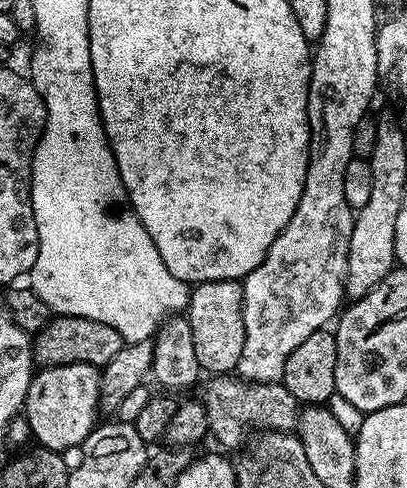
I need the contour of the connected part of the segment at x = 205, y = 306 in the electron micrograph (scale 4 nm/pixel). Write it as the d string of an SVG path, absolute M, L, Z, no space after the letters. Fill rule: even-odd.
M240 281L198 282L190 289L187 317L195 343L195 357L206 375L225 376L236 371L245 340L244 303L245 287Z

